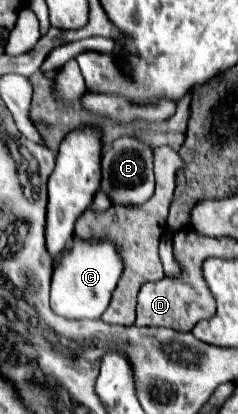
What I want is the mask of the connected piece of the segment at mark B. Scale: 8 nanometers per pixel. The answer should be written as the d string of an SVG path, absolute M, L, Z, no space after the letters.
M119 138L101 158L101 190L117 206L141 206L153 196L153 150L141 144L137 138Z

